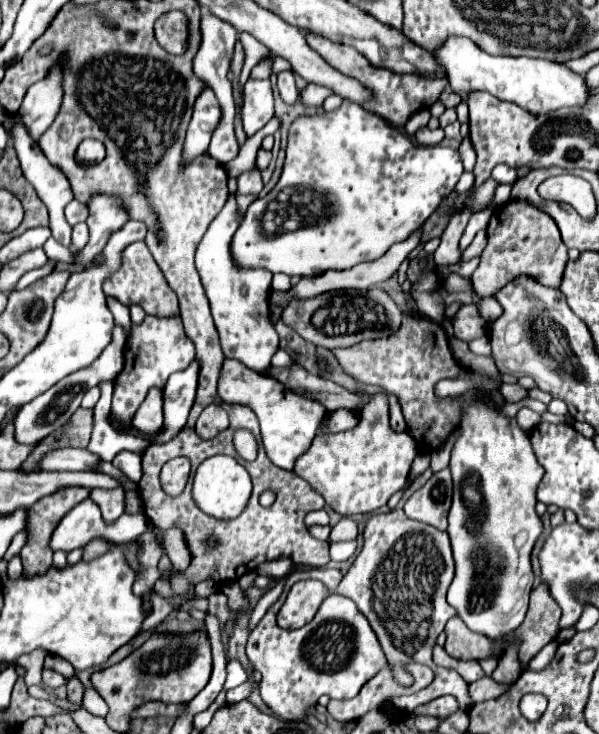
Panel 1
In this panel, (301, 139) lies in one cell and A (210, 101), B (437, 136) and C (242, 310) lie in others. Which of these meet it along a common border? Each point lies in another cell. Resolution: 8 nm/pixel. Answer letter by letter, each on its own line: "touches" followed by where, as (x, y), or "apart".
A: apart
B: touches (429, 145)
C: touches (232, 259)

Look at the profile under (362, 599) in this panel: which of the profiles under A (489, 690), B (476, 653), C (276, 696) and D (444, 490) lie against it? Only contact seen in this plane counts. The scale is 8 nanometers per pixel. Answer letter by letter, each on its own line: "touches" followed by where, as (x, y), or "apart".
A: touches (469, 694)
B: touches (447, 621)
C: touches (366, 618)
D: touches (422, 521)

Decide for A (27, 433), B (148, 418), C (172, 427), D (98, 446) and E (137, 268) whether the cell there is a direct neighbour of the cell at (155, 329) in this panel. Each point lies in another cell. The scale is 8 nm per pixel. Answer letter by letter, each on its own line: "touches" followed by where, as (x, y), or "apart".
A: touches (123, 357)
B: touches (142, 403)
C: touches (174, 373)
D: touches (110, 411)
E: touches (162, 316)

